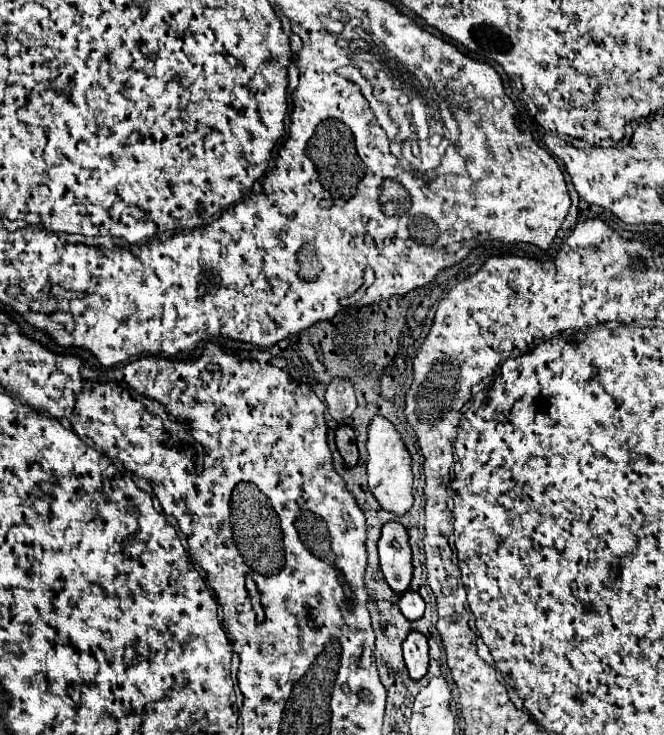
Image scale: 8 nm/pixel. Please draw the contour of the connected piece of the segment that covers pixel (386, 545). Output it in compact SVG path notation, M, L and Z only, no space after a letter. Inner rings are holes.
M387 522L379 538L379 566L385 582L391 590L401 596L409 590L413 566L411 548L407 542L407 532L399 522Z

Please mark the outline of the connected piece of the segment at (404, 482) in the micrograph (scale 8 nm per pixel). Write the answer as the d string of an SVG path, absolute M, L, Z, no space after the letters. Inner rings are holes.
M381 416L371 420L369 426L369 440L367 440L367 486L377 496L377 502L383 510L393 512L397 516L403 516L413 506L413 472L411 472L411 456L405 450L405 444L399 436L399 432L393 428L393 424Z

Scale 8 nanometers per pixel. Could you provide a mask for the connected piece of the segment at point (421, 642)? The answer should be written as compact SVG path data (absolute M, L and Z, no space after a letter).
M411 632L407 640L403 642L403 658L405 658L405 666L411 680L425 678L427 664L429 664L427 652L429 652L427 638L419 632Z

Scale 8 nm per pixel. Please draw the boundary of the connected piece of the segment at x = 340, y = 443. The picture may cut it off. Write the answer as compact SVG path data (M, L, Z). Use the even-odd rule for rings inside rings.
M341 424L337 428L335 444L337 444L337 450L341 452L341 456L345 460L345 466L355 466L357 458L359 458L359 452L357 452L357 446L355 446L355 432L353 432L351 426Z

